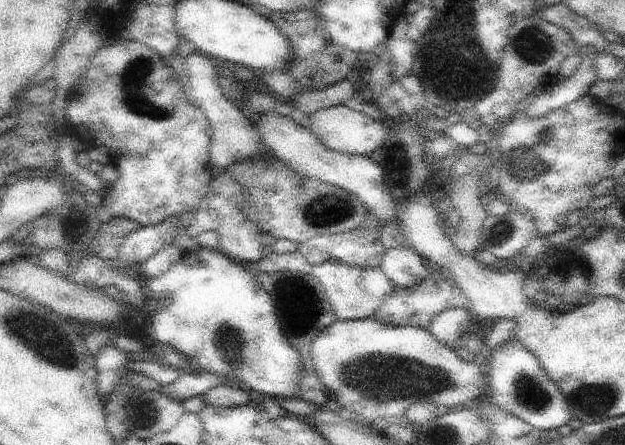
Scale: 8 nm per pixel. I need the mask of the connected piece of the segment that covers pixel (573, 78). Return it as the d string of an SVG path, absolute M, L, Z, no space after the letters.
M594 48L585 50L576 72L541 91L524 112L531 117L541 117L547 112L569 105L588 93L590 86L600 79L595 67L595 58L598 54L602 53Z

